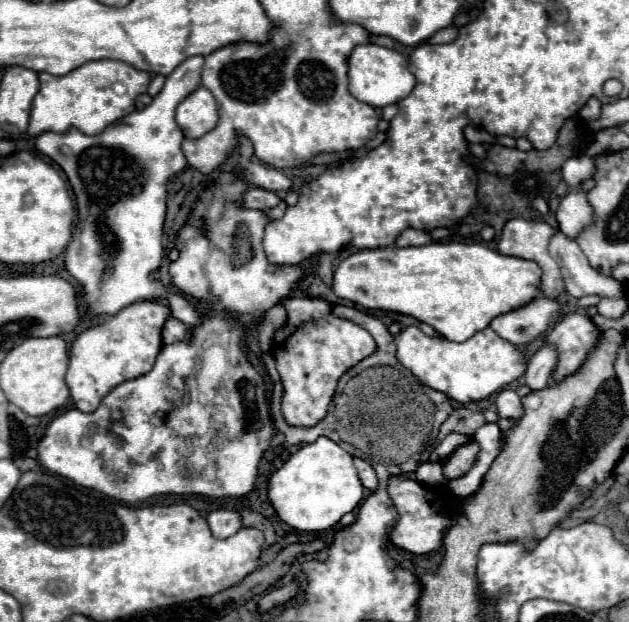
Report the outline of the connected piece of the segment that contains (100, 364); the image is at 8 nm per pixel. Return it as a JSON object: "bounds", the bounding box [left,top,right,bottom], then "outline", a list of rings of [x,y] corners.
{"bounds":[66,300,172,412],"outline":[[[138,300],[108,318],[102,326],[88,328],[70,346],[66,384],[78,410],[94,412],[100,400],[118,384],[150,372],[162,350],[162,328],[172,316],[170,308],[158,300]]]}

